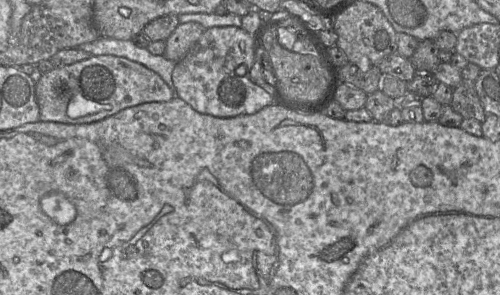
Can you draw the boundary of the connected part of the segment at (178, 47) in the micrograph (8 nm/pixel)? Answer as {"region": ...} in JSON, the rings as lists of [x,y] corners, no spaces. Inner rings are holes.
{"region":[[[197,22],[179,23],[165,41],[164,56],[174,62],[181,60],[195,45],[205,28]]]}

